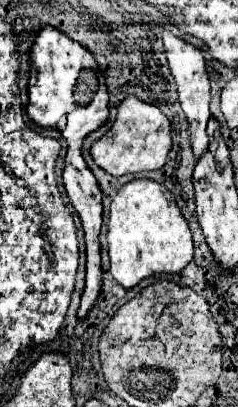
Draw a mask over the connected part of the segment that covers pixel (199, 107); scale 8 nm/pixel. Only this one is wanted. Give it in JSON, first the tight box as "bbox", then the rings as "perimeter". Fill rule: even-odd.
{"bbox":[162,30,210,158],"perimeter":[[[162,30],[162,40],[164,40],[164,48],[166,48],[166,56],[168,56],[168,66],[170,72],[176,80],[178,86],[178,100],[182,104],[182,110],[188,118],[188,134],[190,134],[190,142],[194,148],[196,158],[208,148],[208,136],[206,136],[206,122],[210,118],[210,80],[208,80],[208,72],[206,72],[206,62],[204,62],[204,50],[196,48],[188,42],[184,42],[182,38],[174,36],[170,30]]]}

